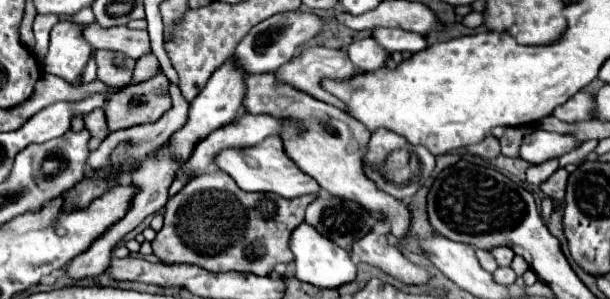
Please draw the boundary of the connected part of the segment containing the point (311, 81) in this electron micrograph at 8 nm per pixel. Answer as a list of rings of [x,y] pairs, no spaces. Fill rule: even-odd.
[[[308,47],[308,49],[302,51],[300,57],[294,57],[292,61],[284,63],[276,71],[278,79],[290,83],[294,89],[304,91],[304,93],[308,93],[308,95],[312,95],[312,97],[316,97],[316,99],[320,99],[324,103],[330,103],[330,105],[342,109],[342,111],[346,111],[346,105],[338,97],[334,97],[328,91],[324,91],[322,85],[320,85],[320,81],[324,81],[324,79],[334,79],[334,81],[342,81],[344,79],[344,81],[348,81],[348,79],[352,79],[356,75],[362,75],[362,73],[364,73],[362,69],[356,69],[352,65],[352,61],[350,61],[350,57],[348,57],[346,51],[342,51],[342,49],[328,49],[328,47]]]

